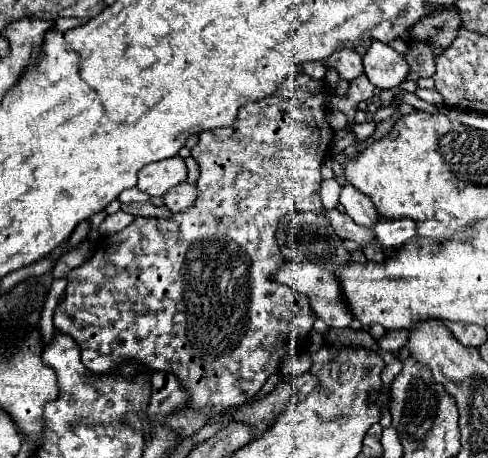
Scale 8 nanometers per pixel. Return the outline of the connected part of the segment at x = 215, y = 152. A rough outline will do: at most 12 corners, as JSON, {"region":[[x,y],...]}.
{"region":[[326,81],[198,135],[198,197],[136,217],[54,311],[82,363],[218,419],[302,351],[272,281],[320,211]]}

